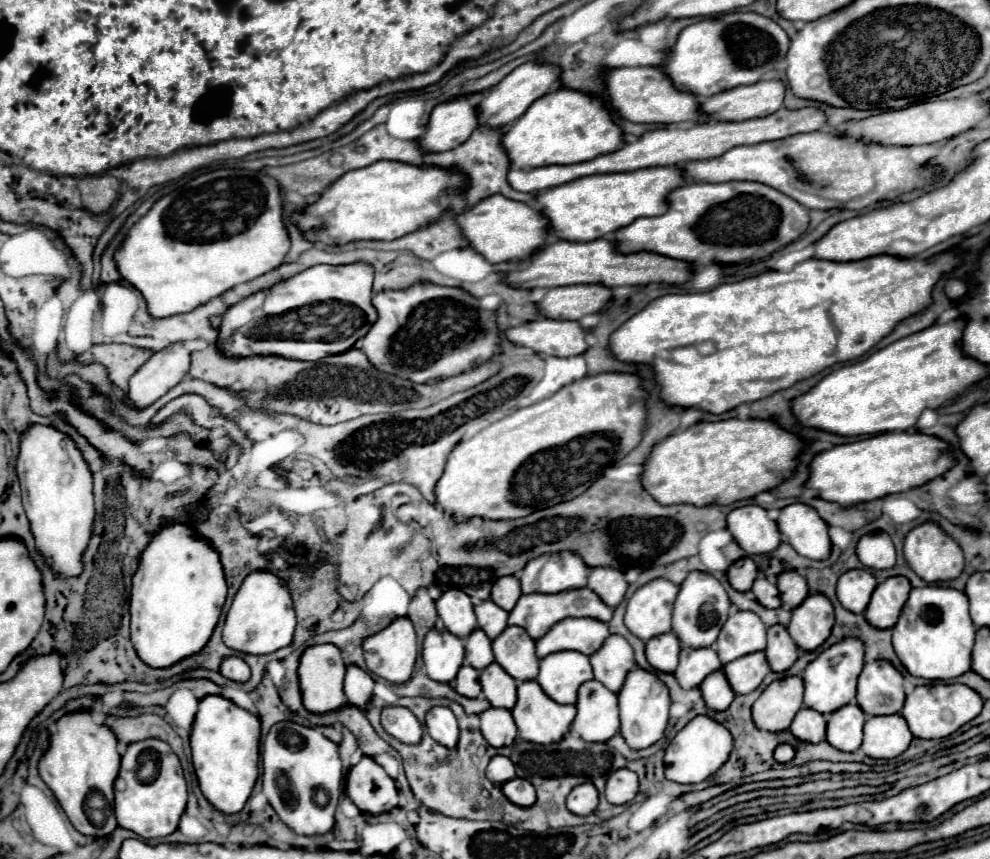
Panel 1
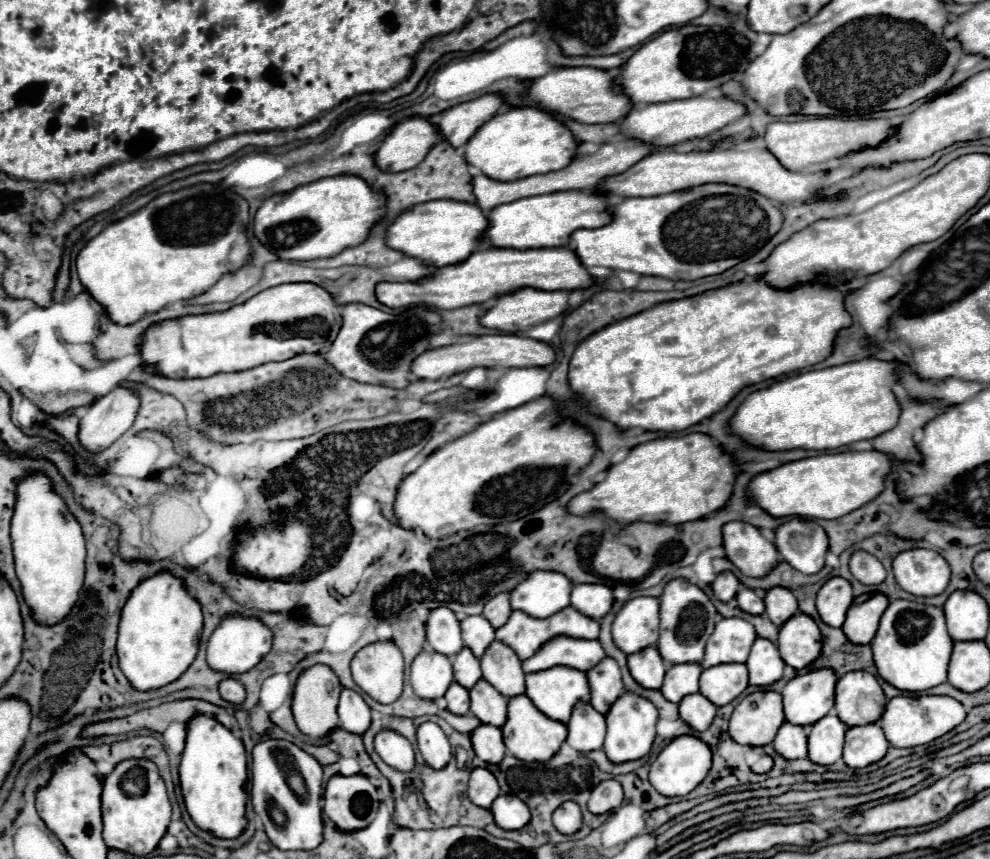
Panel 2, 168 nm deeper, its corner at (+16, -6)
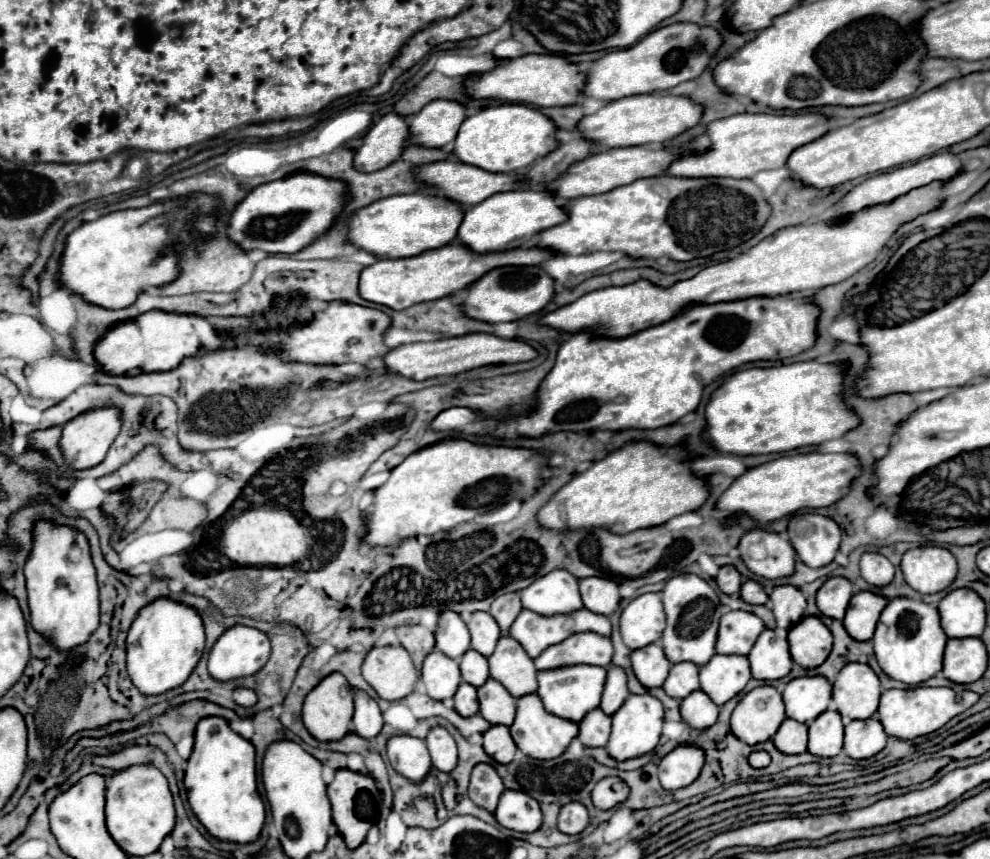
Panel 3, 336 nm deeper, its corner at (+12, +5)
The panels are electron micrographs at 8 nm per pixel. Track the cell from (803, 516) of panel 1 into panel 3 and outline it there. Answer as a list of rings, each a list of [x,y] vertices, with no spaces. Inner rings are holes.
[[[800,513],[790,517],[786,533],[798,559],[808,567],[828,565],[842,539],[840,527],[830,517],[818,513]]]

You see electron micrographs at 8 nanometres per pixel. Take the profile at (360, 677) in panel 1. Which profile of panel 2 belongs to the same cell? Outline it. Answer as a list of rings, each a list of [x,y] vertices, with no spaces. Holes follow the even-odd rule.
[[[344,688],[340,694],[340,704],[338,704],[338,728],[350,732],[350,734],[358,734],[362,736],[368,728],[370,728],[370,708],[368,704],[362,700],[362,696],[354,690]]]

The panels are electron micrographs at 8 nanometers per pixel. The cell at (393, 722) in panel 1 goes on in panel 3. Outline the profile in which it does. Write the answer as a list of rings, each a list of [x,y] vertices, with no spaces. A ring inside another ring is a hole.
[[[392,735],[388,739],[386,749],[388,749],[388,759],[390,759],[392,767],[400,775],[404,775],[412,781],[420,781],[432,767],[426,743],[418,737]]]

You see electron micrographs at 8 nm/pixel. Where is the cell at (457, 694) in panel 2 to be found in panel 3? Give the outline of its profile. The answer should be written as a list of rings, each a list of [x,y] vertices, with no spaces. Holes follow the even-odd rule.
[[[462,683],[454,695],[454,707],[462,717],[470,717],[478,713],[478,699],[476,699],[476,687]]]

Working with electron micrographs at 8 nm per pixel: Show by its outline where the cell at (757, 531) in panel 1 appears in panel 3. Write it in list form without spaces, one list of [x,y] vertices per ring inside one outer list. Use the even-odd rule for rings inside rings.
[[[750,529],[738,543],[746,567],[766,579],[778,579],[792,573],[794,555],[790,541],[778,533],[764,529]]]

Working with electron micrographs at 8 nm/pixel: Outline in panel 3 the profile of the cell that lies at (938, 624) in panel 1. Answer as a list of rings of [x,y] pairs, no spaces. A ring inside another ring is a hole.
[[[898,597],[886,605],[874,633],[874,653],[878,665],[892,679],[906,685],[918,685],[942,671],[942,657],[946,647],[946,633],[940,625],[940,613],[934,605],[924,601]]]

